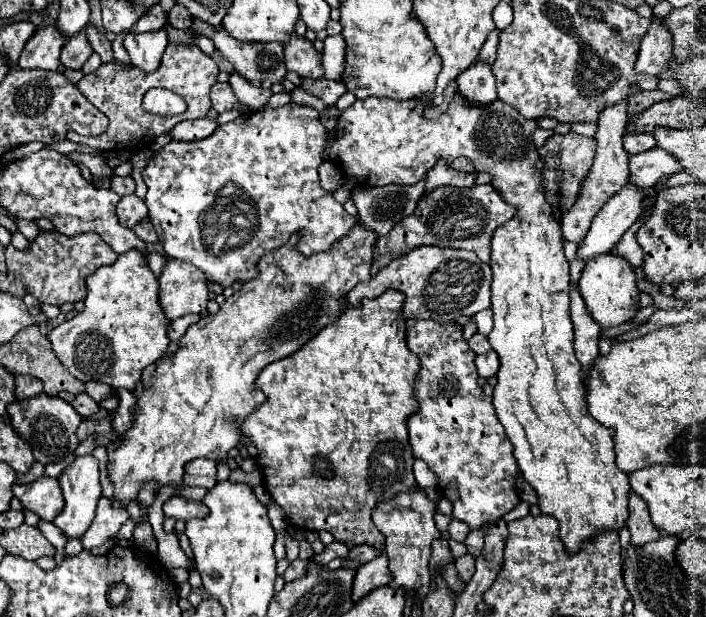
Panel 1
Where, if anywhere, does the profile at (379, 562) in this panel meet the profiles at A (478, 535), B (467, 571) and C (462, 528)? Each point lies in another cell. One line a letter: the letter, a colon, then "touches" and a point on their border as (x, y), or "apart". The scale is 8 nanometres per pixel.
A: apart
B: apart
C: apart

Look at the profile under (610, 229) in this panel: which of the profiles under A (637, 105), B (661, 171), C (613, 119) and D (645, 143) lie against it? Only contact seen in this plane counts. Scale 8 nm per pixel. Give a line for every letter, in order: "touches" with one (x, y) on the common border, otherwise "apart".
A: apart
B: touches (636, 184)
C: touches (599, 210)
D: apart

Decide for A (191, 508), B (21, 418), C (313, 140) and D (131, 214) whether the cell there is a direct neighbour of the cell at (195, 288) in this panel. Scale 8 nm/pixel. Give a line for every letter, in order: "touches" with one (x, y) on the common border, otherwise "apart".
A: apart
B: apart
C: touches (193, 265)
D: apart

